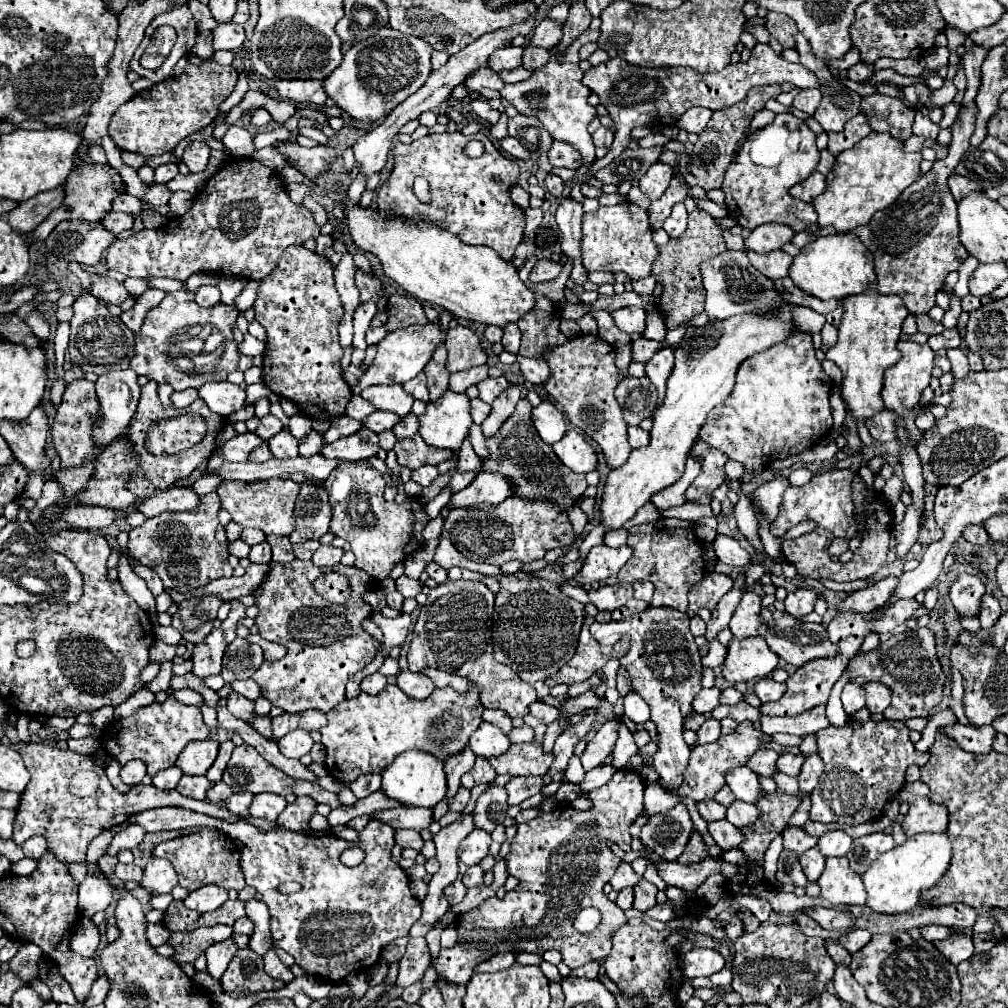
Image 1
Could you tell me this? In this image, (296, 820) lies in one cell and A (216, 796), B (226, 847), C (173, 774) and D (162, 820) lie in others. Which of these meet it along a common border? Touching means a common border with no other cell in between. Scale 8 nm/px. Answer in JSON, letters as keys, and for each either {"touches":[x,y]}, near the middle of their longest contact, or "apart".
{"A":"apart","B":"apart","C":"apart","D":{"touches":[294,830]}}

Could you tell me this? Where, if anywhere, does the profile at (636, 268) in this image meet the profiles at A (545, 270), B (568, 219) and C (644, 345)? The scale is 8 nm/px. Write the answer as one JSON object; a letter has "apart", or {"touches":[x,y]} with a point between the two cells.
{"A":"apart","B":{"touches":[580,245]},"C":"apart"}

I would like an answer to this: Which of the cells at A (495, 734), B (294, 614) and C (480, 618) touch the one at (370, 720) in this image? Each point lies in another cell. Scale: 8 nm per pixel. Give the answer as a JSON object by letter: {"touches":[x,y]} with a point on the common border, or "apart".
{"A":{"touches":[473,732]},"B":{"touches":[337,705]},"C":{"touches":[479,693]}}

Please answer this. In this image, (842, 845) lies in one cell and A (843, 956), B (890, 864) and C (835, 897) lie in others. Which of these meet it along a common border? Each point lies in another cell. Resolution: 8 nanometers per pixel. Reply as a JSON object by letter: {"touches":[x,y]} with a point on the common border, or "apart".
{"A":"apart","B":"apart","C":{"touches":[835,856]}}

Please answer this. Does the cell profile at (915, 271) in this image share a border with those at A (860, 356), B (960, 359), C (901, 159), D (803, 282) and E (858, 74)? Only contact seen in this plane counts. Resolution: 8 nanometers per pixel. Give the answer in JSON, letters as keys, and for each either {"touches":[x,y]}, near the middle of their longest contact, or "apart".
{"A":{"touches":[893,294]},"B":"apart","C":{"touches":[888,206]},"D":{"touches":[871,254]},"E":"apart"}

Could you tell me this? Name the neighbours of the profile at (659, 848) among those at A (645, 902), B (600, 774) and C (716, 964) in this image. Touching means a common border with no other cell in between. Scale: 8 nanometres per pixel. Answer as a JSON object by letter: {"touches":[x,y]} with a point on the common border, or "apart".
{"A":"apart","B":"apart","C":"apart"}

